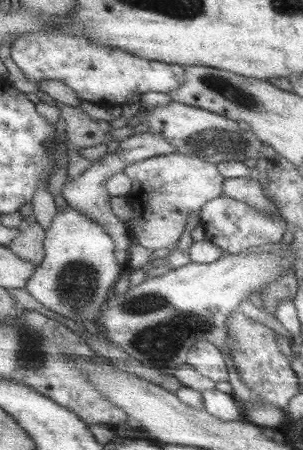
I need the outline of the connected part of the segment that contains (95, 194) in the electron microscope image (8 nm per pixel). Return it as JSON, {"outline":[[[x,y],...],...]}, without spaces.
{"outline":[[[108,153],[102,158],[98,158],[91,165],[89,169],[86,169],[82,174],[74,179],[66,179],[64,182],[62,195],[67,201],[67,205],[78,209],[80,213],[90,217],[90,219],[98,222],[106,229],[106,233],[114,238],[117,242],[117,248],[114,248],[114,254],[116,254],[116,260],[124,267],[126,262],[128,262],[130,255],[130,241],[132,241],[132,236],[130,235],[130,230],[126,230],[126,226],[122,224],[122,220],[116,216],[114,210],[112,209],[112,195],[107,189],[107,182],[116,174],[125,172],[127,167],[127,162],[125,158],[120,153]]]}

